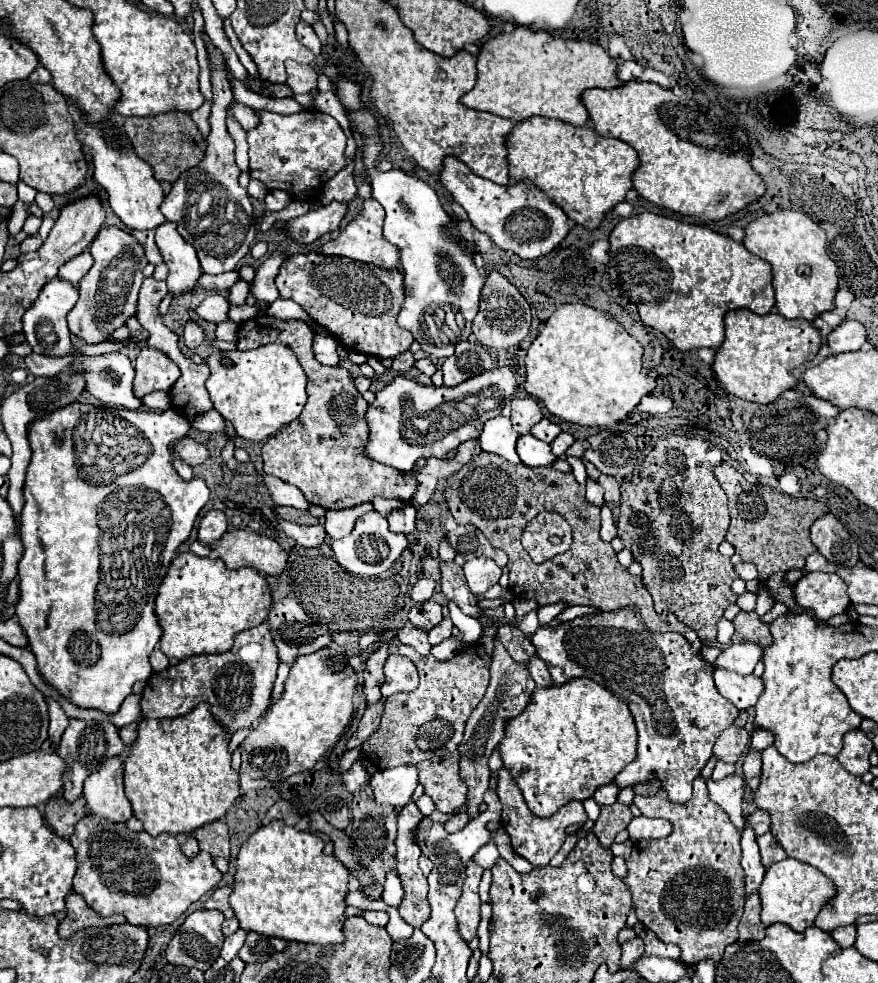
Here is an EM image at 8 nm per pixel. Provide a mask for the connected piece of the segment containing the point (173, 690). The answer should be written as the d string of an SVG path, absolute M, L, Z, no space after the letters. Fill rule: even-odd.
M264 621L258 627L238 633L236 643L222 655L194 655L160 673L152 673L142 693L142 717L172 719L190 712L200 701L206 701L212 715L230 729L230 733L252 727L268 709L270 693L278 669L278 649Z

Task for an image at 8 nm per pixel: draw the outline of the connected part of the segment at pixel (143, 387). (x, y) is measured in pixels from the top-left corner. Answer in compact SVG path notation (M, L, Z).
M144 347L136 357L136 379L134 395L142 399L152 391L170 391L181 372L178 366L158 349Z

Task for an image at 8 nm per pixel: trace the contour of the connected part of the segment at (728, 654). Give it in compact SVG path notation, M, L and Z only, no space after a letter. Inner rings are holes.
M740 643L730 645L716 661L716 667L736 671L740 675L750 675L754 671L754 665L762 659L762 647L756 643Z

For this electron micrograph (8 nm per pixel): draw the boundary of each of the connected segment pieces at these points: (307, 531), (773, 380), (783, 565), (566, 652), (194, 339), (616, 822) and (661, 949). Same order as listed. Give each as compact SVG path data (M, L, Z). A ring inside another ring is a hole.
M284 523L284 533L292 539L296 539L302 547L318 547L326 539L324 525L296 525L296 523Z
M736 309L726 315L726 341L716 351L712 369L728 393L768 405L784 391L796 387L794 369L810 363L818 355L820 345L818 329L804 319L786 319L778 313L762 317L748 309Z
M720 463L714 473L728 495L732 517L726 541L734 545L742 561L754 563L758 567L760 583L774 593L776 601L784 603L788 609L796 609L796 601L792 601L794 587L784 583L784 575L792 569L804 567L806 557L818 551L810 541L810 527L818 517L828 513L826 503L810 497L790 497L768 485L748 485L744 475L728 463Z
M624 607L618 611L596 613L566 623L538 627L530 641L536 647L538 657L548 665L550 675L558 685L568 683L570 679L586 677L628 703L638 727L638 755L616 775L616 785L624 789L658 775L670 801L688 801L692 795L692 781L700 775L702 767L712 757L714 741L738 717L738 709L728 699L724 699L714 685L714 667L706 663L680 633L650 633L636 607Z
M188 321L184 327L184 341L186 341L186 347L194 351L204 341L204 331L196 323Z
M614 803L610 807L602 807L602 813L600 813L600 819L598 823L594 825L594 835L598 837L600 845L602 847L610 847L614 843L614 837L628 827L628 823L632 821L632 813L630 813L630 807L628 805L620 805L620 803Z
M636 923L634 925L634 931L638 937L644 939L645 952L643 956L659 956L659 957L668 957L678 961L678 963L684 963L682 957L680 957L680 947L674 945L674 943L664 943L656 937L656 933L652 933L646 925L640 925Z

